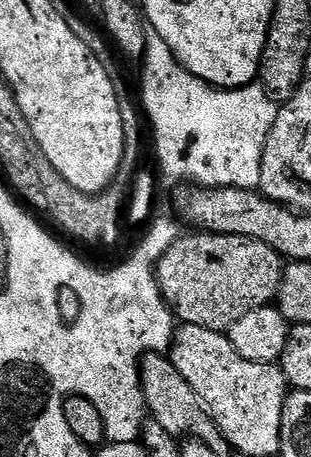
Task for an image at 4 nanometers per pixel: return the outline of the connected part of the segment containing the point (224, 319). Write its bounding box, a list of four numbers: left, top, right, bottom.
[156,231,284,333]

